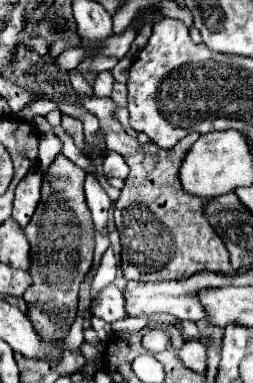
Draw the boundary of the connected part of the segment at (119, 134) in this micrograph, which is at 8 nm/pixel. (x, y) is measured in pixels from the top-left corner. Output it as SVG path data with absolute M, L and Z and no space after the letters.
M51 80L51 86L59 96L79 102L85 110L99 118L101 130L105 130L107 148L121 154L129 166L129 178L125 178L121 196L113 206L115 224L121 236L121 270L125 280L181 280L201 270L233 274L229 266L229 252L205 218L205 206L211 198L185 194L181 190L181 180L177 178L181 160L197 140L197 134L189 134L171 150L163 150L153 142L139 144L123 130L117 118L113 118L115 104L111 98L81 96L71 86L55 80Z

